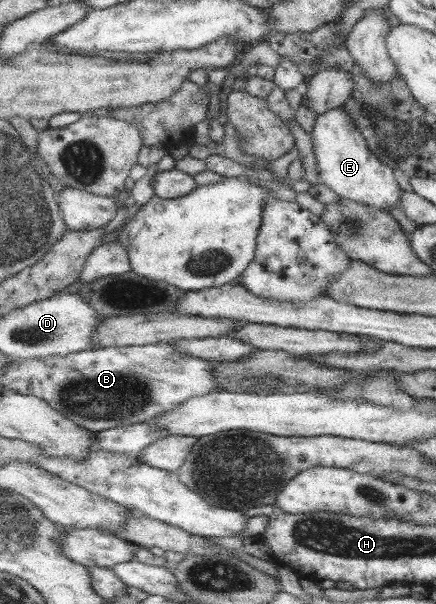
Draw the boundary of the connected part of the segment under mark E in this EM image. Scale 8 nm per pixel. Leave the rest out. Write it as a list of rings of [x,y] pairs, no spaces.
[[[342,105],[316,115],[310,138],[319,182],[338,197],[363,204],[373,210],[388,212],[389,209],[397,207],[400,189],[393,178],[392,168],[381,164],[371,154],[365,139],[353,126]]]

